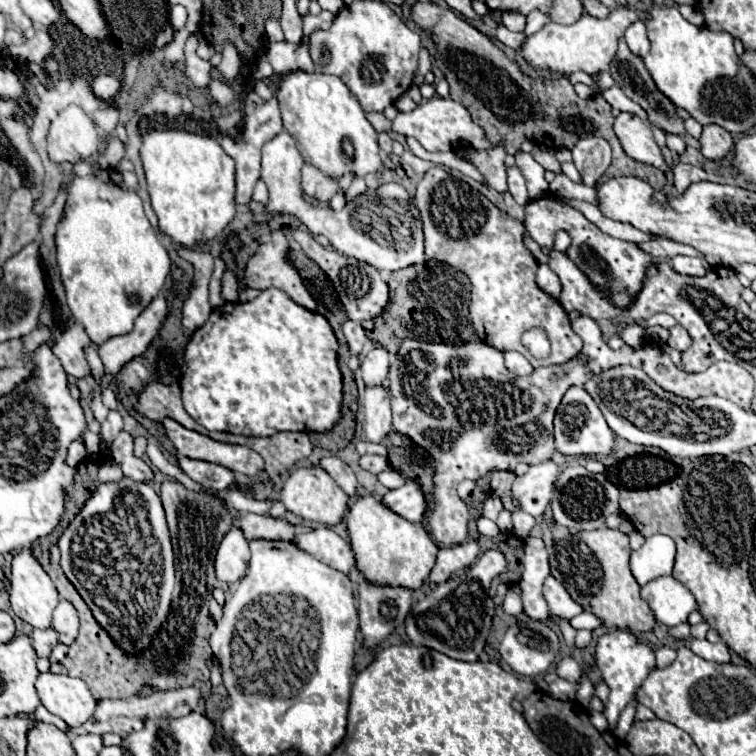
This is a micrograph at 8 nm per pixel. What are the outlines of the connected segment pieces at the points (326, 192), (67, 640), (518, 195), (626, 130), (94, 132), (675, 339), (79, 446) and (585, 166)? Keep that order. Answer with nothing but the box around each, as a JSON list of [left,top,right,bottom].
[[302,164,338,202],[52,600,78,646],[506,166,528,206],[614,112,666,170],[46,104,98,164],[668,324,690,352],[66,440,86,466],[572,138,610,186]]

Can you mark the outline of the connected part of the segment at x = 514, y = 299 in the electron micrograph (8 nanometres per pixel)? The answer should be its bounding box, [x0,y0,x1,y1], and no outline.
[414,166,582,368]

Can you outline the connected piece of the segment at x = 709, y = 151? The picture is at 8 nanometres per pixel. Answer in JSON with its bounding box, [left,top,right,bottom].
[700,126,734,160]

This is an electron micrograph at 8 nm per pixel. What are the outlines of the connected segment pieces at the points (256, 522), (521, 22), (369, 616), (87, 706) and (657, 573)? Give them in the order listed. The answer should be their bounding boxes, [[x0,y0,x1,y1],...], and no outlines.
[[240,514,296,540],[502,12,526,32],[358,580,412,648],[36,672,96,728],[630,534,676,586]]

